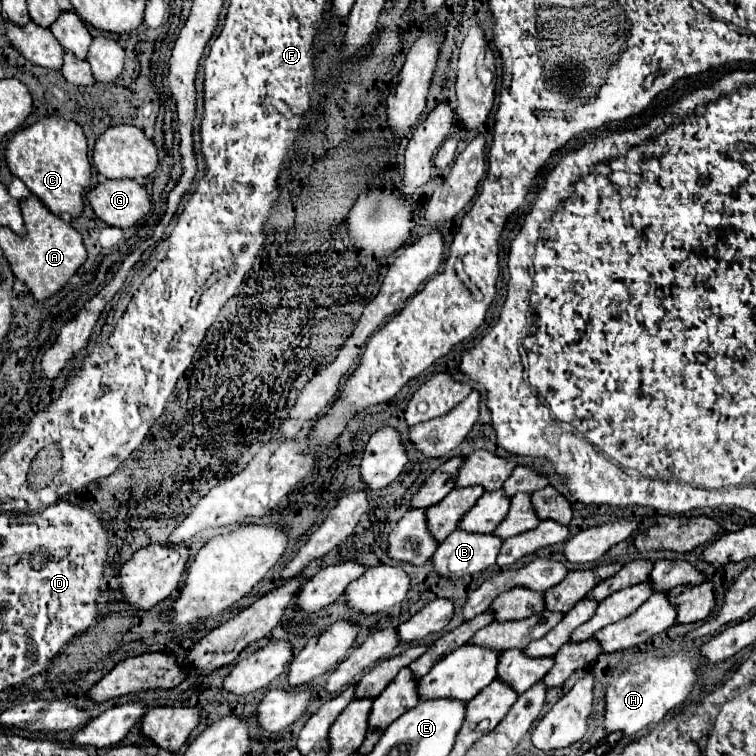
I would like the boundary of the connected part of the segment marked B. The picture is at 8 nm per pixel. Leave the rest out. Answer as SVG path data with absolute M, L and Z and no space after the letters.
M454 530L432 556L434 570L442 576L476 574L496 564L502 540L496 534Z

